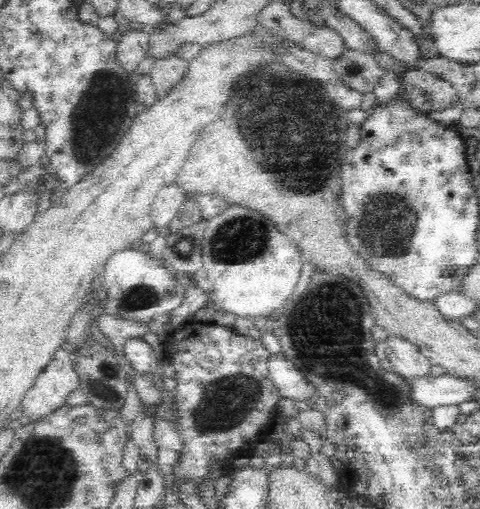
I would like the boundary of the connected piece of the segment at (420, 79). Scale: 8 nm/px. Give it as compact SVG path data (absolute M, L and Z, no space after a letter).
M411 68L402 77L408 103L416 110L429 112L449 108L458 98L454 87L442 77L418 68Z

